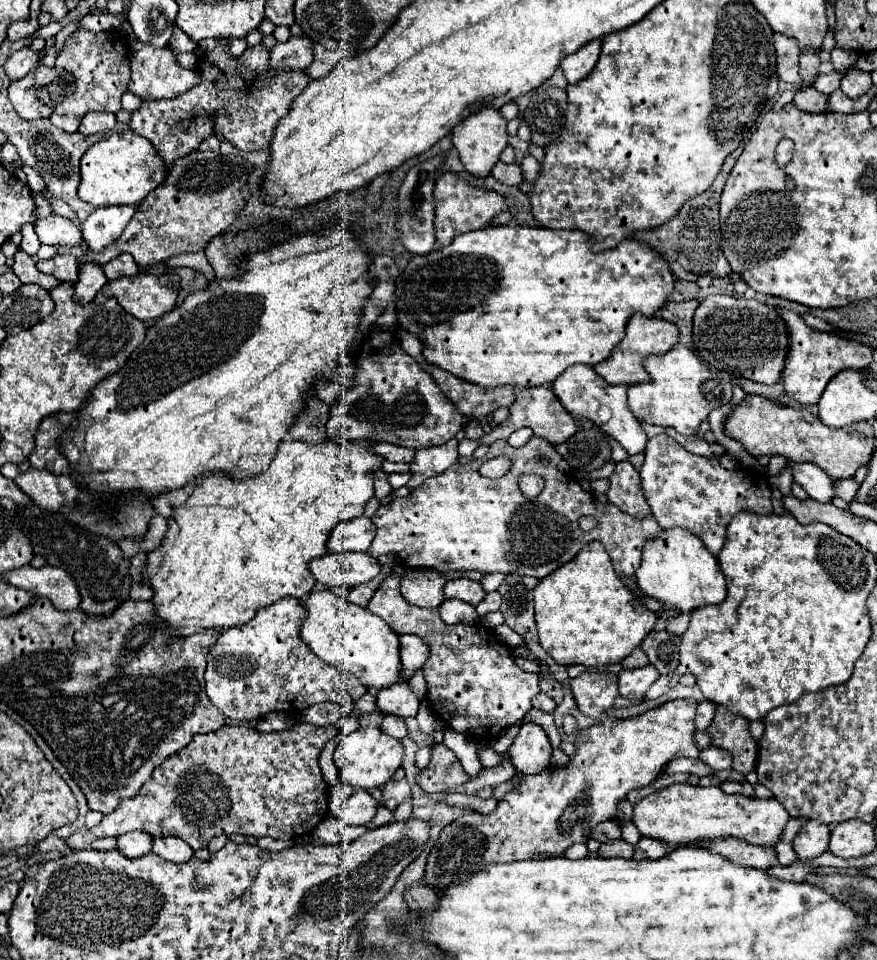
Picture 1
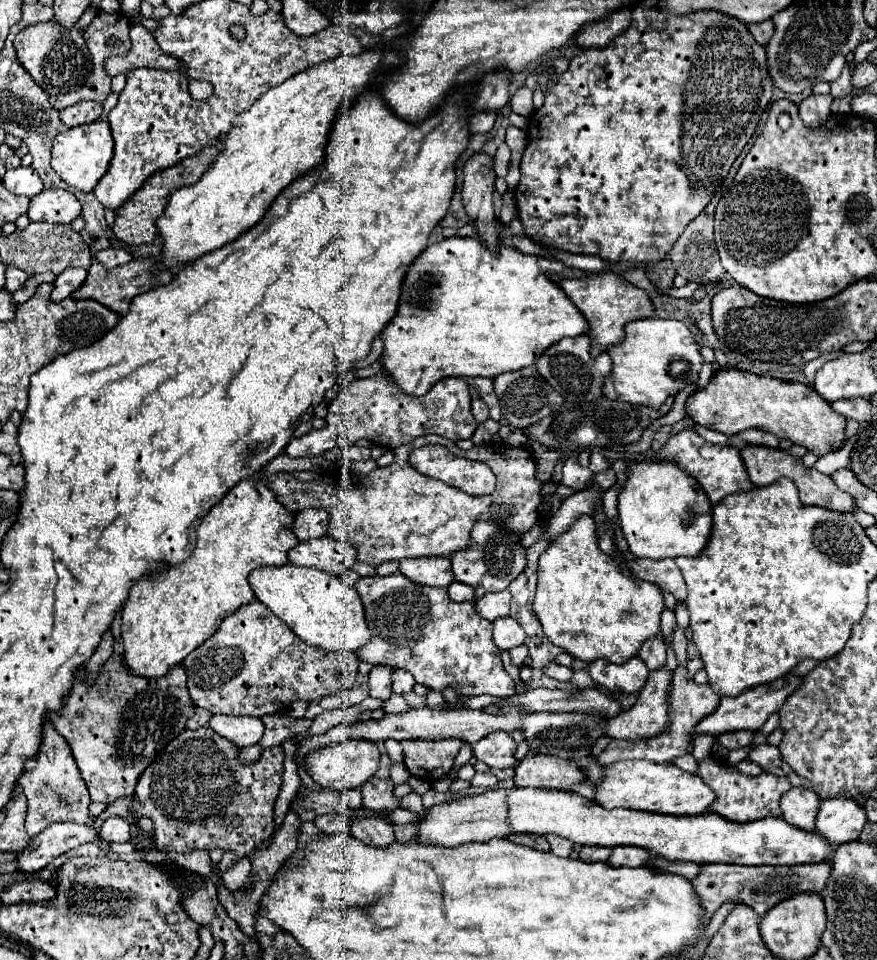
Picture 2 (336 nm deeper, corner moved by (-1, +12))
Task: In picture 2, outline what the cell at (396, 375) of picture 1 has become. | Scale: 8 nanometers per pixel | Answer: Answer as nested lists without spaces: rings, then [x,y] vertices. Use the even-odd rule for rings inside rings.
[[[380,371],[374,377],[357,379],[348,386],[342,387],[336,398],[328,406],[326,429],[312,429],[302,437],[292,438],[286,447],[286,455],[290,457],[316,457],[326,449],[334,447],[350,447],[358,439],[368,439],[374,445],[384,449],[396,449],[412,439],[438,433],[446,439],[470,439],[476,431],[476,421],[470,413],[470,389],[468,383],[460,377],[440,379],[424,397],[412,397],[402,393],[398,385],[386,371]]]

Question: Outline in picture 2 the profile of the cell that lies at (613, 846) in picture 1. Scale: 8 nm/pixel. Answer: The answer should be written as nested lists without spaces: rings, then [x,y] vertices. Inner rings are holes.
[[[586,845],[580,851],[580,859],[584,861],[608,861],[612,849],[610,847],[594,847],[594,845]]]

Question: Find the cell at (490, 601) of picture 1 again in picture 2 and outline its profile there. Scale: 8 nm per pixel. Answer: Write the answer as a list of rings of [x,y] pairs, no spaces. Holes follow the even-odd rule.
[[[498,591],[498,593],[486,593],[482,599],[478,599],[476,611],[484,615],[488,621],[496,621],[498,617],[506,617],[510,613],[510,591]]]

